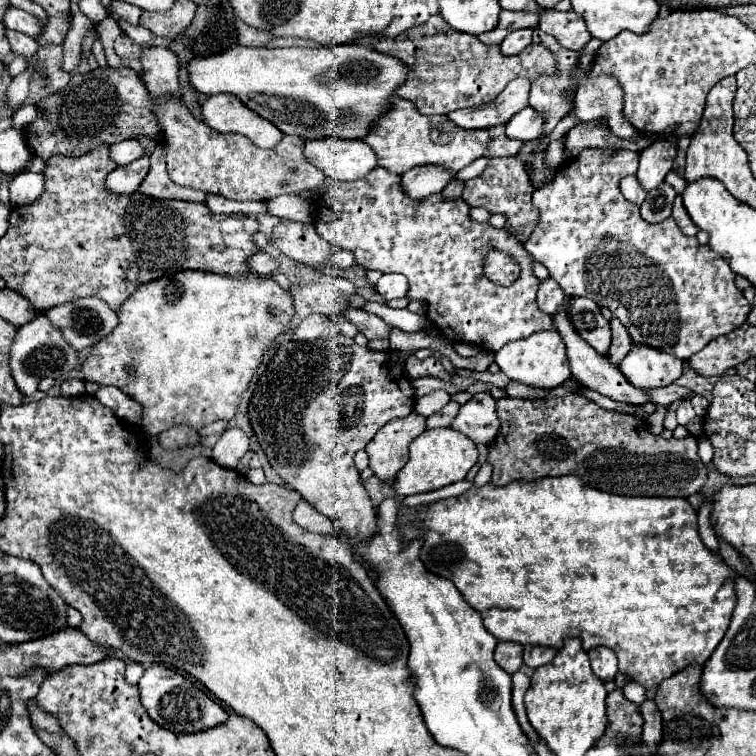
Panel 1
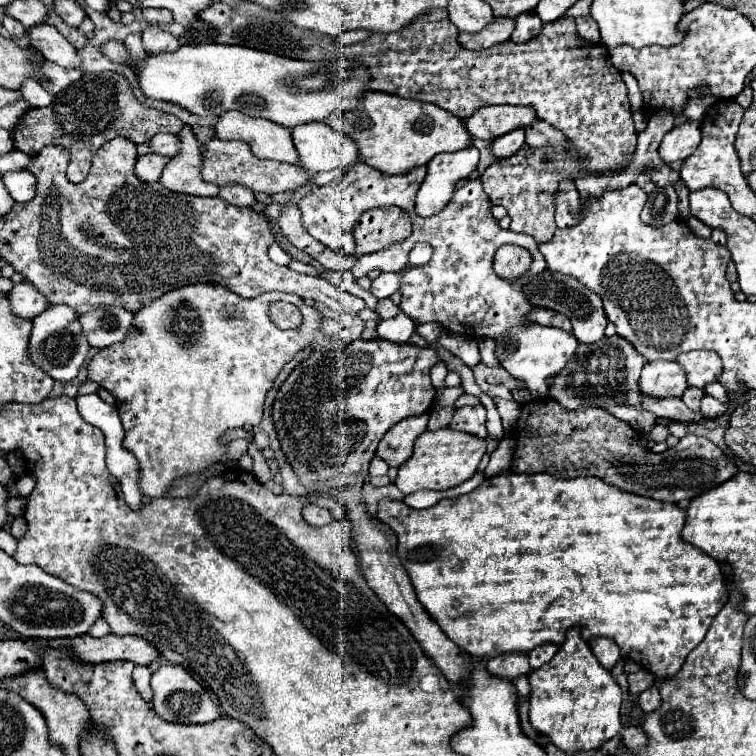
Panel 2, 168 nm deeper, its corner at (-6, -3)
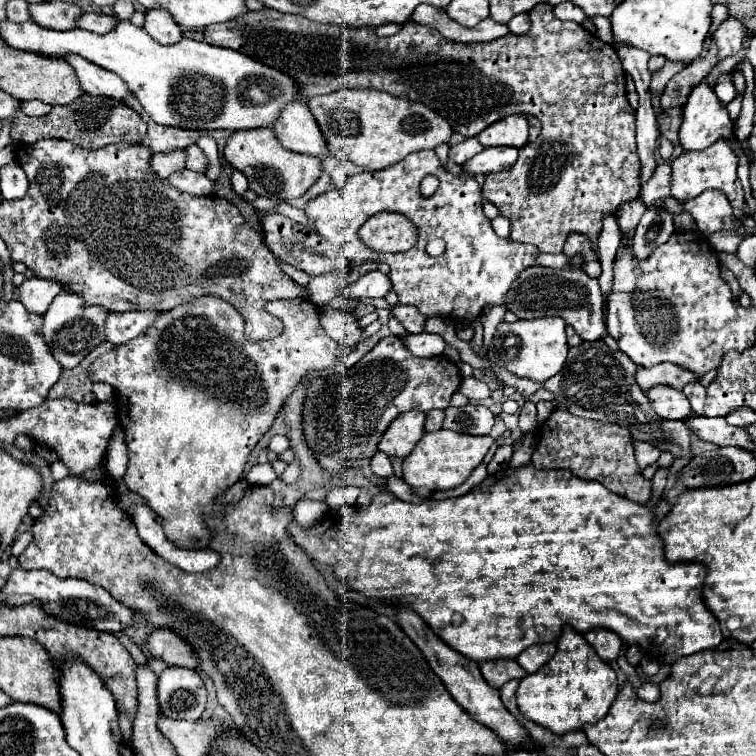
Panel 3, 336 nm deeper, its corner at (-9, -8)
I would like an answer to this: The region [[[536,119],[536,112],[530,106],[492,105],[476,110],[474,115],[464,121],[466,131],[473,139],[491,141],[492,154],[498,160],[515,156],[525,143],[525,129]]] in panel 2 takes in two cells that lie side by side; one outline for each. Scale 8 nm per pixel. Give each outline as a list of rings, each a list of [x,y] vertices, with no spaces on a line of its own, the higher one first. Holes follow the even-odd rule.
[[[492,105],[476,110],[464,124],[473,139],[494,141],[512,130],[526,129],[534,119],[536,112],[530,106]]]
[[[525,129],[512,130],[503,137],[495,138],[491,141],[492,154],[498,160],[508,159],[515,156],[520,149],[523,149],[525,143]]]

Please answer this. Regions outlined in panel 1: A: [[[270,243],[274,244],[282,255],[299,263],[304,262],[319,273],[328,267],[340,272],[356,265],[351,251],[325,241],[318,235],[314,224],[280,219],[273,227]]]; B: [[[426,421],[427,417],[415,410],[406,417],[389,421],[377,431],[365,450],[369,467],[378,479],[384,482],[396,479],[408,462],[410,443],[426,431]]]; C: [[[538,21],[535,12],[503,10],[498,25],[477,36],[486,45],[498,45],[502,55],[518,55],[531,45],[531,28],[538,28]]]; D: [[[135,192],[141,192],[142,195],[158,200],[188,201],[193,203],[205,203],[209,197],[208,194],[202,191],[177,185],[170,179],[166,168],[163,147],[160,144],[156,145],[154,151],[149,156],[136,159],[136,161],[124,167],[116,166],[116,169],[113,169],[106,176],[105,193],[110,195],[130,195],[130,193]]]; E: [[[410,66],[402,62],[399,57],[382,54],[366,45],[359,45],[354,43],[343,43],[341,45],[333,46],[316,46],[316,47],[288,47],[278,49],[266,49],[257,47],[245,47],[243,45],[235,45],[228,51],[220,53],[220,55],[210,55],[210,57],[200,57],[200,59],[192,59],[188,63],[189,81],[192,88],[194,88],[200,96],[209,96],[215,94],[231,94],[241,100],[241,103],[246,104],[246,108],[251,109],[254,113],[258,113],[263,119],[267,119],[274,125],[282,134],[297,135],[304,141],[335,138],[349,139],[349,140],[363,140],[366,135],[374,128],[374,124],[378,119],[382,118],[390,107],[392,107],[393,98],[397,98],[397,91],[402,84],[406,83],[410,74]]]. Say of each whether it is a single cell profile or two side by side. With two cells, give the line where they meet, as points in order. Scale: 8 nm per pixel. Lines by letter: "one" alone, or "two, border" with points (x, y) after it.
A: one
B: one
C: two, border (530, 28), (524, 27), (513, 30), (499, 46)
D: two, border (149, 156), (147, 173), (138, 185), (137, 191)
E: one

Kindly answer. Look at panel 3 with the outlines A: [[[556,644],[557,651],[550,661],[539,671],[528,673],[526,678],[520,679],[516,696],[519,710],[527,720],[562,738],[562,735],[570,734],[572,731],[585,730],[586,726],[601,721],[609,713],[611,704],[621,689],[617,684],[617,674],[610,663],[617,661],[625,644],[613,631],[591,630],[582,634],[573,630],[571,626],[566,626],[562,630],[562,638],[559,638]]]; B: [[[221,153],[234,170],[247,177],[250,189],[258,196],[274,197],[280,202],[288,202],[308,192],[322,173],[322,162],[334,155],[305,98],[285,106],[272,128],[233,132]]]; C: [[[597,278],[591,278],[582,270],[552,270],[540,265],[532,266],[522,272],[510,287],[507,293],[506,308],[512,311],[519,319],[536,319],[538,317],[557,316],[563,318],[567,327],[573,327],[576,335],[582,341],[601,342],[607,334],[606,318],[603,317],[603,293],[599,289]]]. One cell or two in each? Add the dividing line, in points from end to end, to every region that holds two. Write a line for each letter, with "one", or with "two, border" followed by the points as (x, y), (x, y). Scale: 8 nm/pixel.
A: two, border (584, 634), (584, 639), (598, 656), (609, 663)
B: two, border (272, 127), (274, 135), (288, 150), (300, 154), (308, 154), (321, 162)
C: one

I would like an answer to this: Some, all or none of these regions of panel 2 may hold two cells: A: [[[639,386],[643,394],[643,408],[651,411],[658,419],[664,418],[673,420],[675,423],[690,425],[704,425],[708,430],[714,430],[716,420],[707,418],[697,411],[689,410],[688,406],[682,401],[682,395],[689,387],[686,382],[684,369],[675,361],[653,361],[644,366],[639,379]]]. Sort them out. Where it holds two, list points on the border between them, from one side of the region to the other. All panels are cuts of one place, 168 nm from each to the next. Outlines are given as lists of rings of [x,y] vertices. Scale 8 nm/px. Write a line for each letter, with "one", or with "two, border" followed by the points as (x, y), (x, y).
A: two, border (643, 395), (651, 397), (676, 396), (681, 398)

